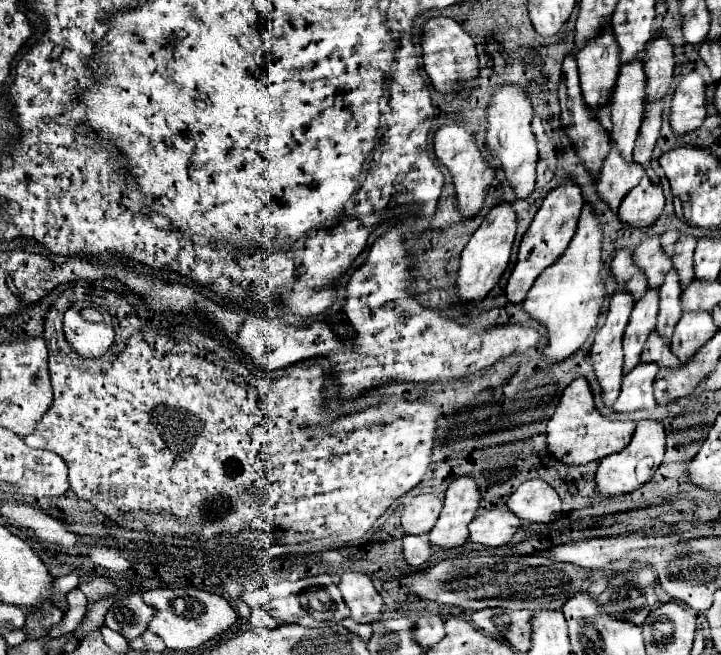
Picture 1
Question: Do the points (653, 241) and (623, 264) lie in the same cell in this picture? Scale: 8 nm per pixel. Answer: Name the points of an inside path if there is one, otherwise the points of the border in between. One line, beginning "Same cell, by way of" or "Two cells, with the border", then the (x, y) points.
Two cells, with the border (633, 251), (633, 259), (635, 259), (635, 263), (640, 268), (643, 268), (646, 271), (648, 287)

